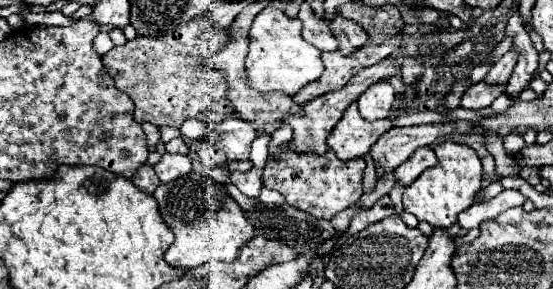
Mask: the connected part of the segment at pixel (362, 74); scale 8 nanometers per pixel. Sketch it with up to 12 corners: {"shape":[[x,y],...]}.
{"shape":[[397,61],[359,71],[345,87],[319,95],[287,113],[295,151],[325,153],[327,133],[371,83]]}

